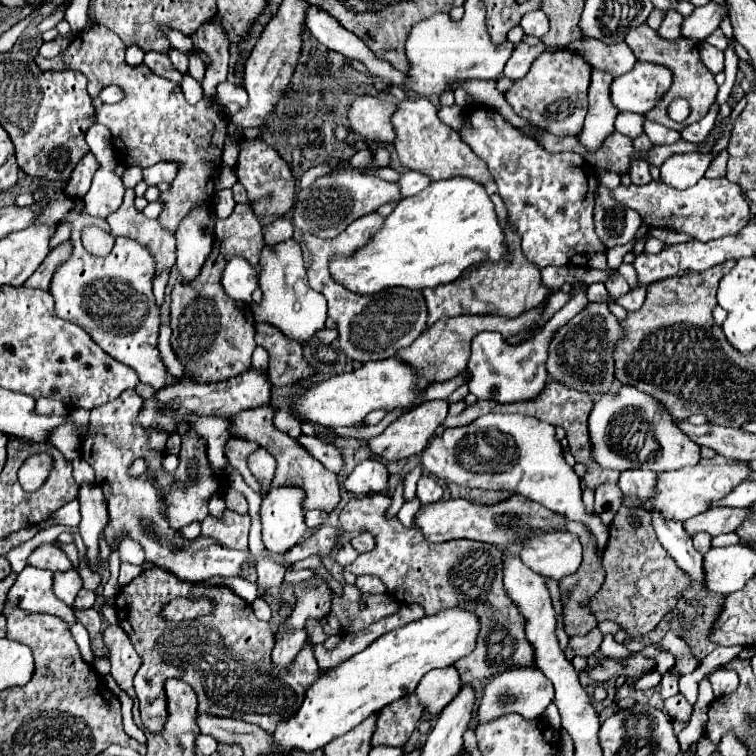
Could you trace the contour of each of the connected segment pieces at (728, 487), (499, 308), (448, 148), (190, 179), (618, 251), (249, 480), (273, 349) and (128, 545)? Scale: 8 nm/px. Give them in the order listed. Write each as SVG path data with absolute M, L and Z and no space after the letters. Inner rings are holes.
M736 462L736 464L724 464L724 466L686 466L670 472L658 474L654 494L650 498L638 498L638 496L622 496L622 506L636 510L644 508L648 512L660 512L662 518L666 520L676 520L676 522L686 522L688 518L704 512L712 500L720 500L726 494L730 494L738 484L744 482L744 478L750 474L750 468L746 462Z
M506 224L506 244L510 248L510 260L498 260L494 264L476 264L474 268L466 268L458 280L450 284L442 284L438 288L424 288L422 294L428 304L428 326L432 326L440 318L460 316L460 314L494 314L516 318L526 310L534 310L548 302L552 288L542 284L540 268L534 268L526 256L522 256L522 248L518 248L518 232Z
M410 96L398 104L398 112L392 116L392 124L396 130L394 148L398 152L400 164L408 170L430 176L432 182L448 180L454 176L466 176L470 180L478 180L478 184L482 184L486 188L490 200L496 206L498 222L506 224L506 206L502 204L502 198L498 196L498 188L494 186L494 180L492 180L486 164L482 164L482 160L470 150L470 146L466 146L460 140L460 136L450 126L440 122L436 112L438 112L438 108L428 98L422 98L422 96Z
M94 24L88 32L76 36L70 46L60 52L56 58L45 59L40 55L35 58L40 70L78 70L88 78L88 94L96 98L104 86L116 84L124 92L124 101L114 106L100 106L96 120L110 128L114 138L126 142L126 164L148 168L162 160L178 162L176 178L170 182L170 190L160 192L158 202L162 202L162 214L158 222L169 231L190 212L190 208L211 194L214 178L220 168L222 144L226 136L226 112L216 112L210 106L210 100L202 98L196 106L190 106L174 82L152 74L146 66L130 68L124 62L124 42L110 32L106 26ZM222 118L222 128L216 128L214 122ZM122 128L122 130L116 130ZM216 162L216 164L214 164Z
M632 242L629 245L625 244L616 246L616 248L610 248L610 250L608 250L608 266L610 266L610 268L618 268L618 266L622 264L624 254L630 252L635 244L636 243Z
M230 438L228 444L226 444L226 458L228 458L228 464L238 470L245 482L256 492L260 492L260 483L254 478L248 464L246 464L246 458L250 452L255 452L259 448L258 444L254 442L248 442L248 440L240 440L240 438Z
M256 324L256 343L270 356L268 378L274 386L288 386L314 374L314 368L302 356L302 344L288 340L274 326Z
M128 538L118 546L118 552L120 552L120 560L126 560L126 562L136 564L136 566L142 566L144 560L146 560L140 544L138 542L132 542Z

